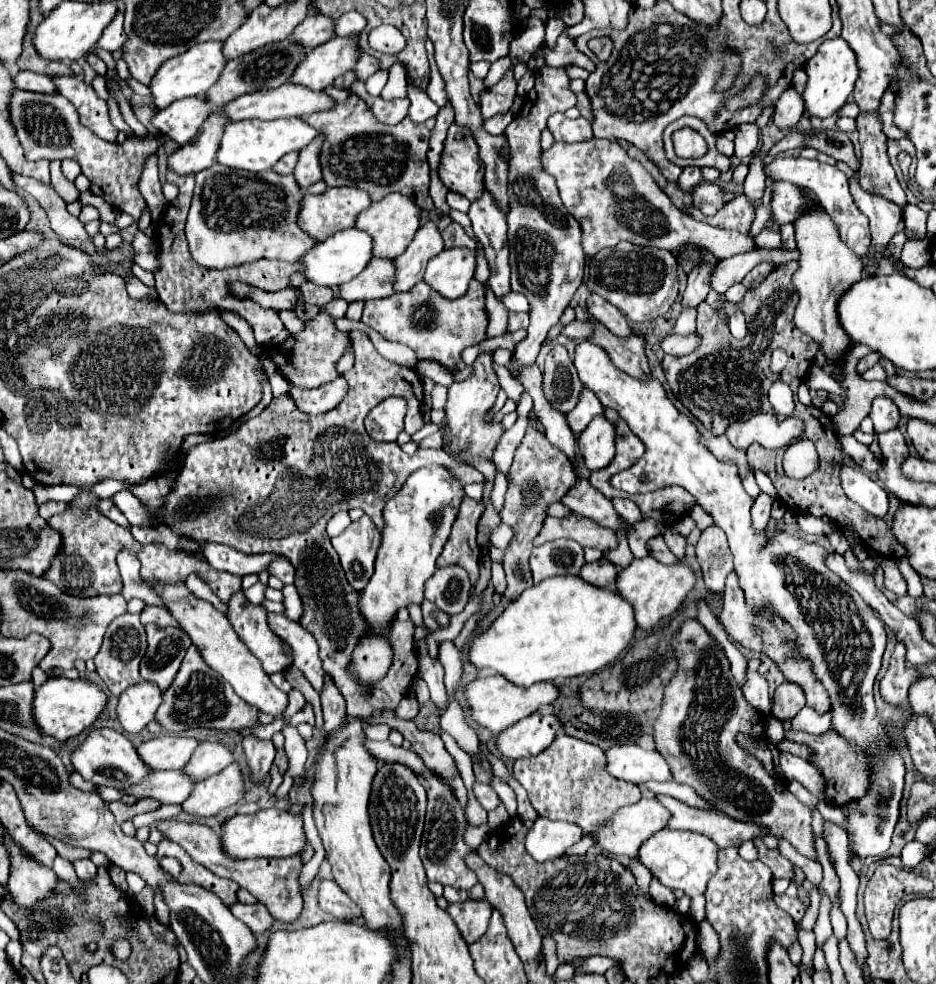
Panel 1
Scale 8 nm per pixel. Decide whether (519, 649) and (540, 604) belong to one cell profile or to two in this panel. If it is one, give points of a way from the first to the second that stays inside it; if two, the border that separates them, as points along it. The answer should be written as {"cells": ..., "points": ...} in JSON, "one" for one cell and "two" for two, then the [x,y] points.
{"cells":"one","points":[[529,628]]}

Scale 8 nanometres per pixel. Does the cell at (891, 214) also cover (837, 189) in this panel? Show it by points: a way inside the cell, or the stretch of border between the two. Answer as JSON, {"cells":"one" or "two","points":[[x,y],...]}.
{"cells":"two","points":[[848,179],[848,186],[855,205],[870,221],[873,247]]}

